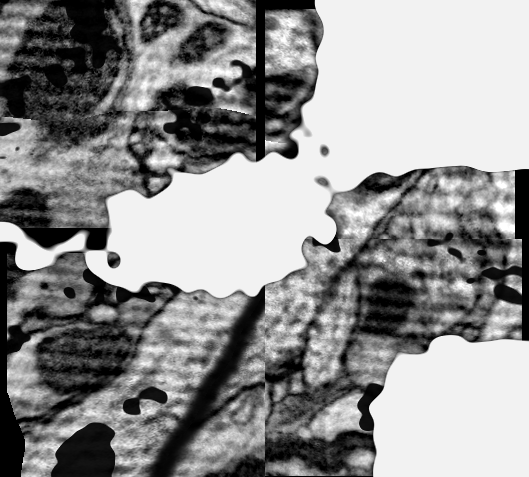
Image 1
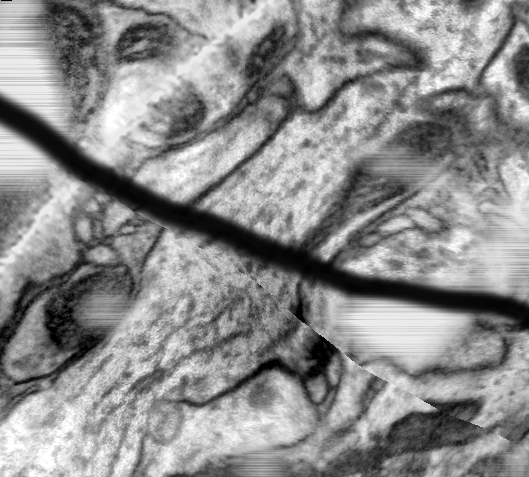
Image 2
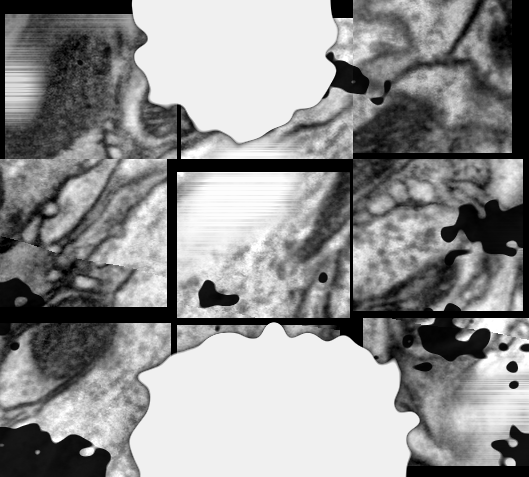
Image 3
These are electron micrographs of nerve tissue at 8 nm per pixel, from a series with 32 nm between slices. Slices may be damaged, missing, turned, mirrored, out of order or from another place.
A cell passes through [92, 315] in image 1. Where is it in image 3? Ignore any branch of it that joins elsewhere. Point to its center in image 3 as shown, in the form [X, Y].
[82, 282]

